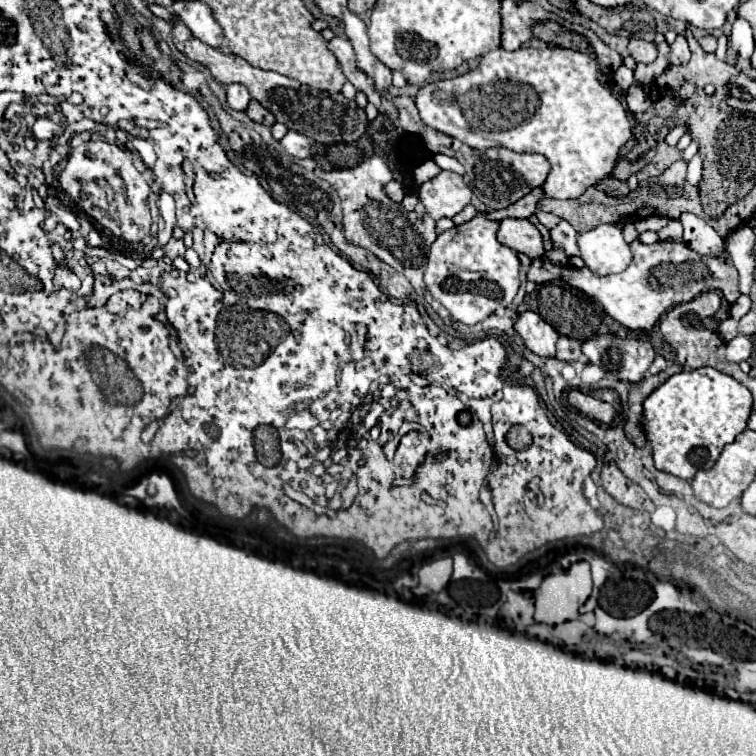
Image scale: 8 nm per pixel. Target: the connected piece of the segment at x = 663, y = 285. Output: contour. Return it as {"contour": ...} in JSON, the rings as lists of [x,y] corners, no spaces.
{"contour":[[[632,241],[630,243],[634,251],[634,261],[632,265],[616,275],[592,275],[588,267],[576,269],[572,265],[562,265],[556,267],[552,265],[546,257],[534,259],[528,271],[528,281],[534,283],[546,283],[552,279],[564,279],[572,287],[588,293],[592,299],[596,299],[604,311],[620,321],[628,329],[642,329],[650,331],[656,321],[674,305],[692,301],[694,297],[708,293],[708,291],[722,291],[728,303],[734,303],[740,297],[738,291],[738,271],[732,263],[732,257],[726,253],[724,261],[712,255],[700,255],[692,251],[684,241],[658,241],[654,245],[646,245],[642,241]]]}

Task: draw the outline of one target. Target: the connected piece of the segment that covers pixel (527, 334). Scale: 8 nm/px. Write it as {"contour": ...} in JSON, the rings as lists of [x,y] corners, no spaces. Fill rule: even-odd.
{"contour":[[[524,311],[518,317],[518,321],[514,323],[514,329],[524,339],[524,345],[532,353],[536,353],[540,357],[554,357],[556,355],[556,341],[560,335],[538,313]]]}

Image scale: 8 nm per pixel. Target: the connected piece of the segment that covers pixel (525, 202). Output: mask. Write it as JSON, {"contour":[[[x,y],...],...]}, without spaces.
{"contour":[[[536,187],[532,189],[528,195],[524,195],[520,201],[512,203],[508,209],[500,209],[500,211],[492,211],[488,213],[490,219],[496,219],[496,221],[502,221],[506,217],[518,217],[518,219],[526,219],[530,217],[534,211],[536,211],[536,203],[544,197],[544,191],[542,187]]]}

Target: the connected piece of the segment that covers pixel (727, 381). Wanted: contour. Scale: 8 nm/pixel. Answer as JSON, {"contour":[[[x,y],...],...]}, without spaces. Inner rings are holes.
{"contour":[[[700,367],[672,375],[644,401],[644,431],[652,445],[656,469],[682,479],[692,479],[700,469],[710,469],[724,445],[746,429],[752,413],[752,393],[730,375],[714,367]]]}

